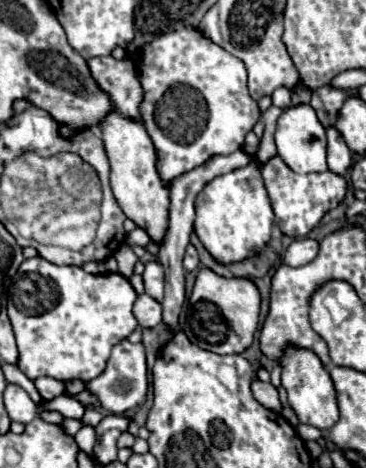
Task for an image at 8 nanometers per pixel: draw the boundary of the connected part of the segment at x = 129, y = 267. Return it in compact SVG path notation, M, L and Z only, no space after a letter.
M124 244L124 246L120 246L120 250L118 250L114 256L116 256L116 260L118 260L118 272L120 272L122 276L130 278L130 276L134 274L134 264L138 262L136 254L130 250L128 244Z

